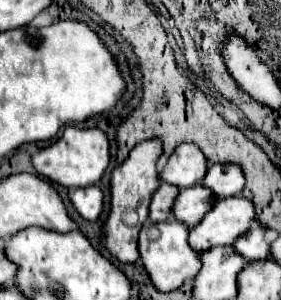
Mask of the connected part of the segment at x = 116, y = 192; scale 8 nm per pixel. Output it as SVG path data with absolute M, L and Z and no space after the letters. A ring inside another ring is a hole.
M147 139L139 145L135 145L129 153L129 157L113 169L111 177L111 213L101 227L101 241L109 249L109 253L121 261L121 263L133 263L139 259L139 231L143 223L149 219L149 203L151 195L159 189L159 169L157 161L163 155L163 141L161 139Z

